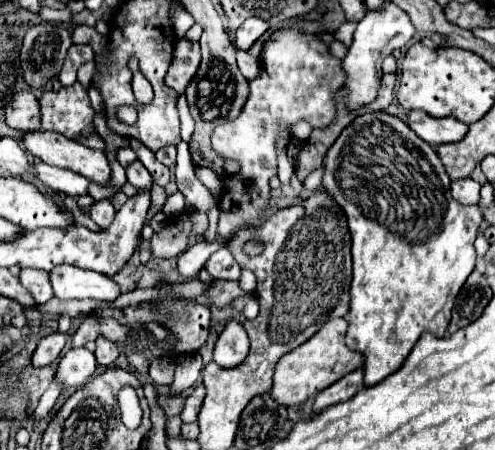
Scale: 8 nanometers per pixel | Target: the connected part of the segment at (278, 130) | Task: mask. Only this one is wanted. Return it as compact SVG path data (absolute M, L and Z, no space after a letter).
M296 21L288 29L278 29L270 35L262 45L260 53L260 71L258 77L250 81L250 97L242 109L238 119L228 125L218 125L212 133L212 149L224 161L236 161L240 171L226 179L226 191L220 199L220 215L218 229L212 241L202 239L194 243L178 257L178 273L184 279L192 279L204 269L208 257L222 249L226 241L236 235L242 227L252 227L262 221L262 215L270 209L270 179L278 173L278 139L290 139L294 135L294 127L300 121L310 123L312 129L328 127L336 115L334 95L346 83L346 71L342 69L342 61L334 57L328 45L312 33L304 33L302 25L308 21Z

